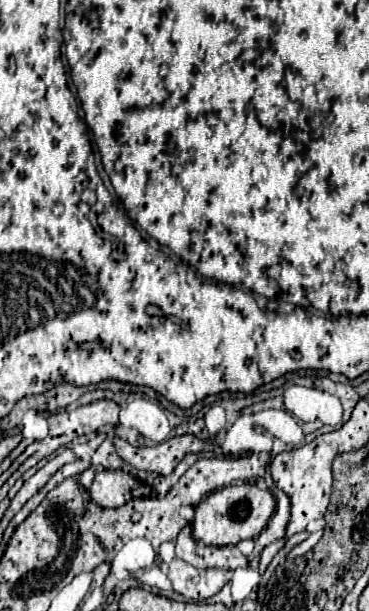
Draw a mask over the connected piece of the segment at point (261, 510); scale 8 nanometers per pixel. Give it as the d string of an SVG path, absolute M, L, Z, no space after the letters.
M255 483L227 485L215 493L209 493L199 505L195 505L191 535L205 545L235 545L241 539L255 539L263 527L267 527L273 511L275 499L267 489L259 489Z

